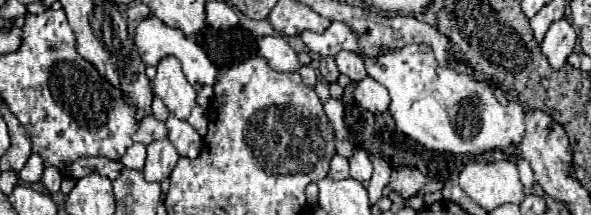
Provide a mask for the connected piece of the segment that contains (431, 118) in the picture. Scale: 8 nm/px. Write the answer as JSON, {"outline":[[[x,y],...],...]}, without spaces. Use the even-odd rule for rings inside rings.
{"outline":[[[332,22],[332,26],[322,34],[306,30],[300,36],[304,44],[310,48],[310,52],[318,52],[320,56],[336,56],[340,50],[360,54],[368,76],[386,86],[386,90],[390,92],[392,102],[388,112],[392,114],[396,128],[402,134],[436,152],[484,154],[490,150],[502,150],[504,154],[516,158],[524,192],[532,194],[534,174],[530,164],[524,158],[520,158],[518,150],[518,144],[524,138],[526,108],[520,102],[516,90],[494,82],[478,70],[474,70],[474,74],[460,74],[450,66],[440,66],[432,54],[432,48],[424,44],[408,44],[396,50],[386,48],[376,56],[368,56],[360,50],[358,34],[344,22]],[[496,88],[502,88],[506,92],[506,106],[496,100]]]}

